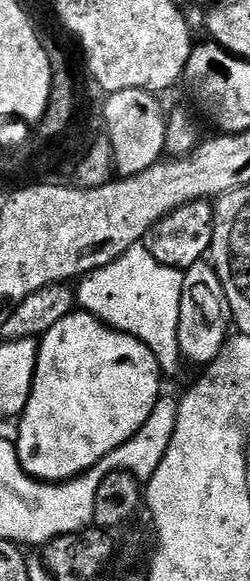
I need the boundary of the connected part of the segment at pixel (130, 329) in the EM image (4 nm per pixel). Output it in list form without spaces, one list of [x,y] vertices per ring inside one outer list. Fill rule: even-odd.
[[[136,245],[109,265],[98,267],[91,272],[86,280],[87,287],[93,294],[99,295],[103,291],[102,318],[107,326],[117,331],[125,331],[128,335],[136,335],[142,343],[146,343],[155,356],[159,358],[159,366],[164,372],[175,371],[179,367],[181,352],[179,350],[179,310],[181,309],[181,297],[183,296],[184,272],[178,267],[169,267],[163,264],[154,255],[152,248],[145,245]]]

